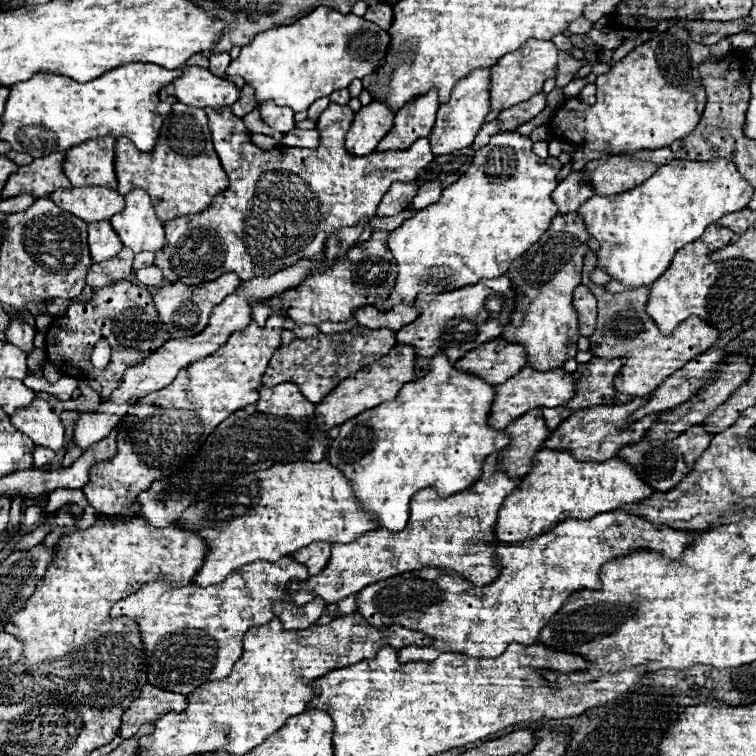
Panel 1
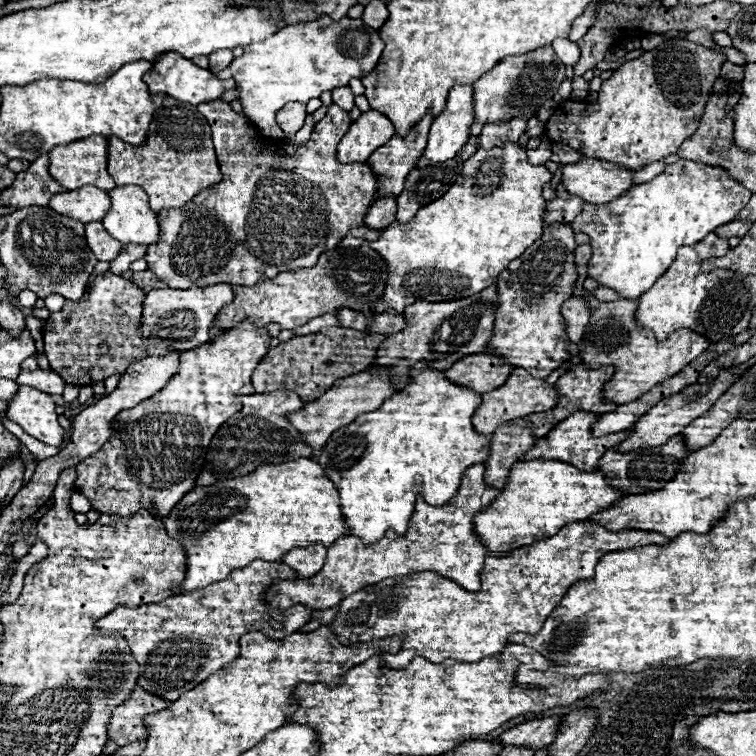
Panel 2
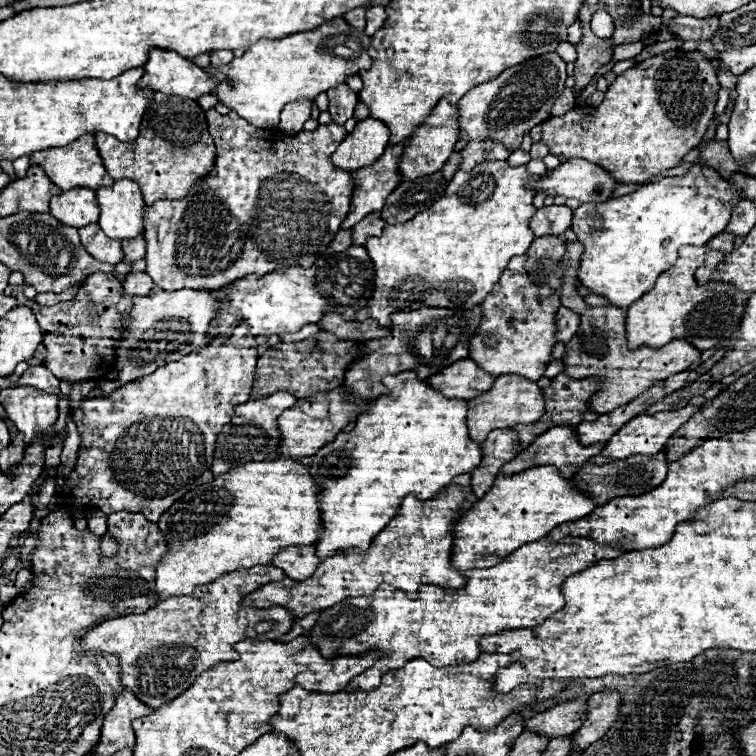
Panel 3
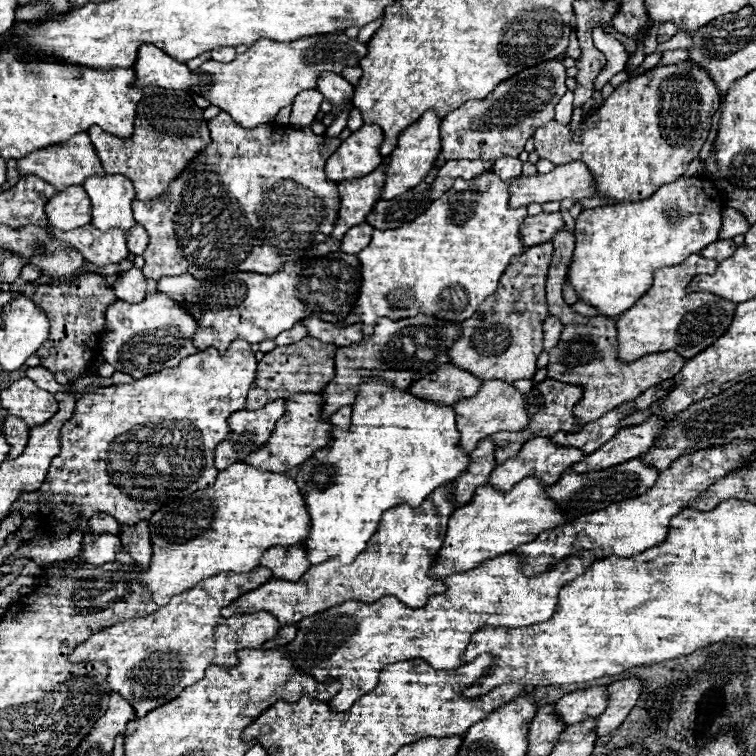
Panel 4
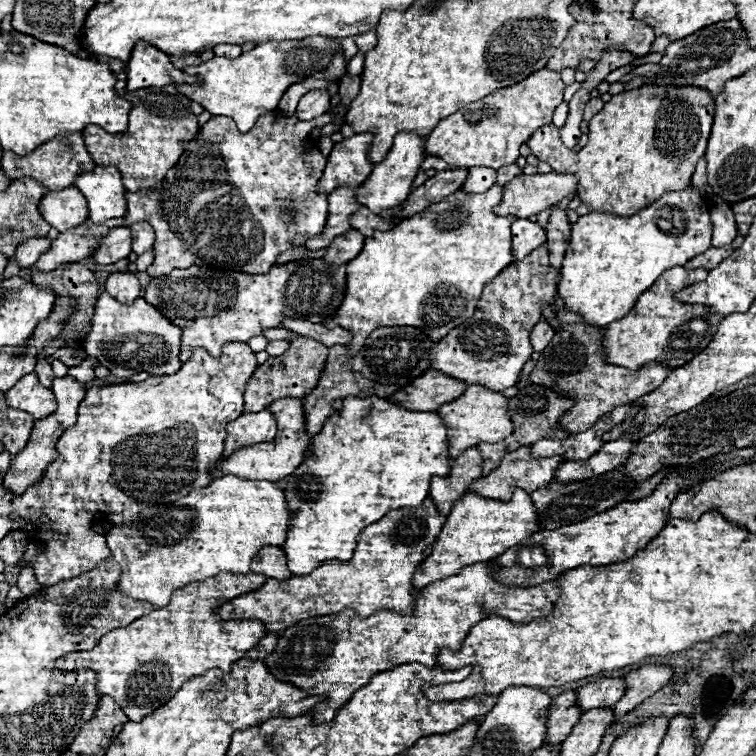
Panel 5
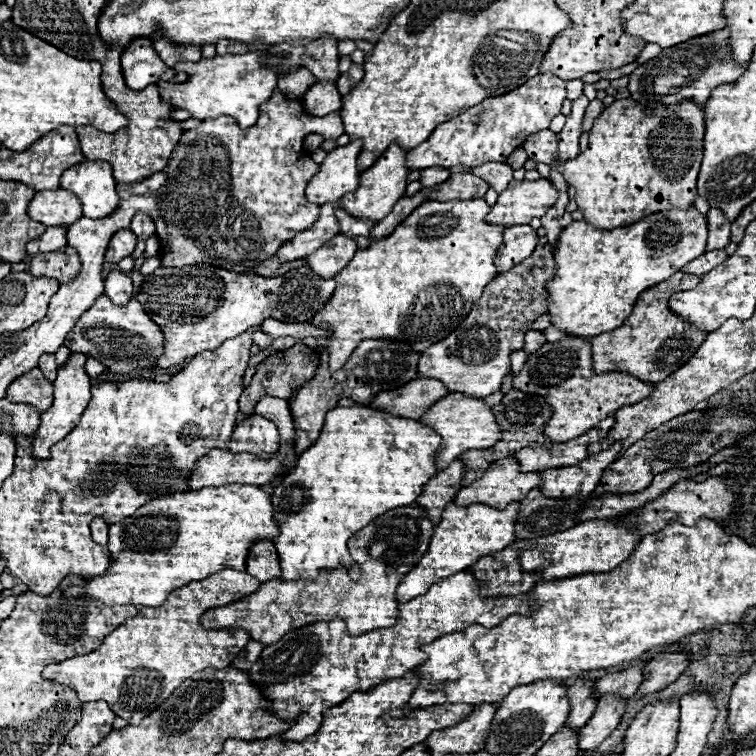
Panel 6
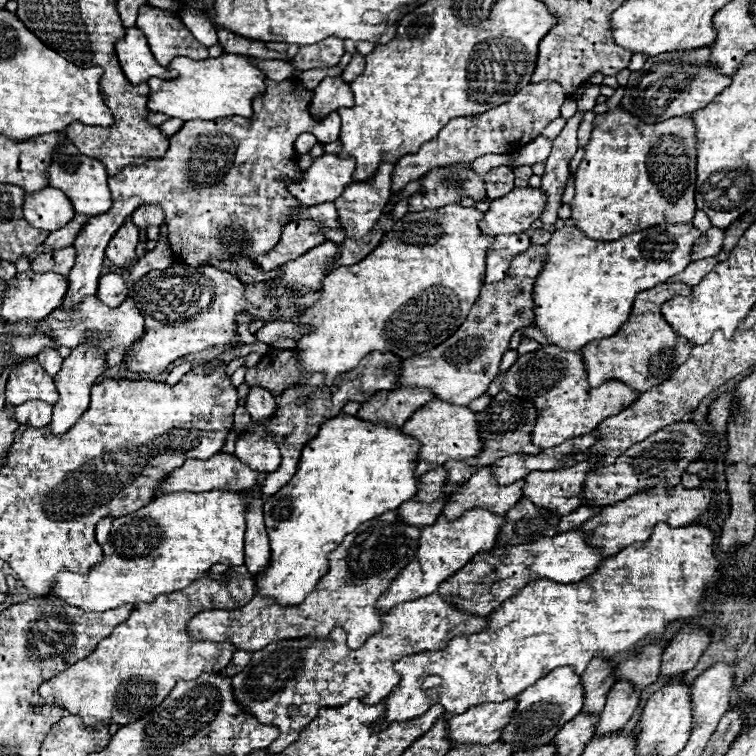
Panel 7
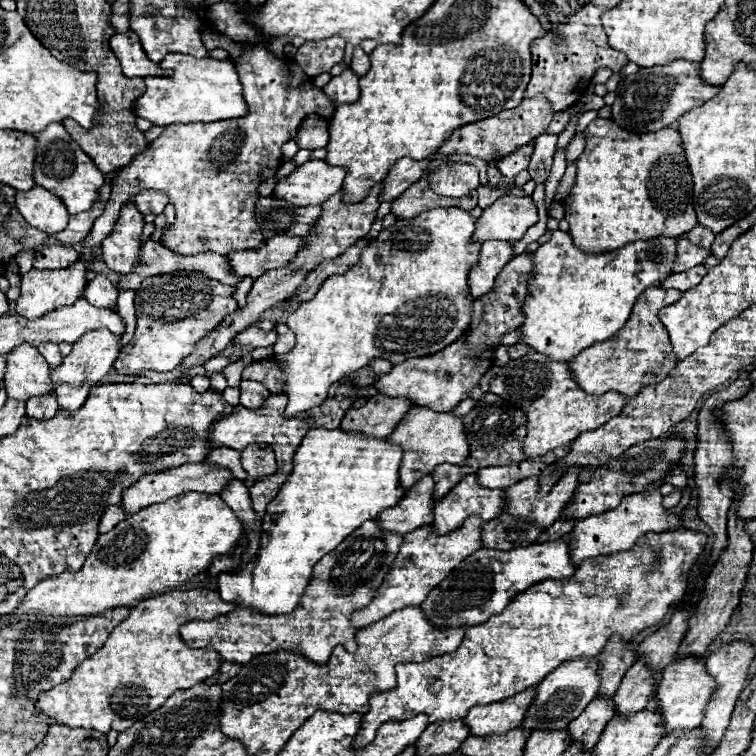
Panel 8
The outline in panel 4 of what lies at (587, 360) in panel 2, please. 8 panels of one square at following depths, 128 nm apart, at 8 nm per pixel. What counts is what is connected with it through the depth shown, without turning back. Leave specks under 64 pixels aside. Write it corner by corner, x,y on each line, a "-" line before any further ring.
566,228
558,230
552,238
554,244
554,258
550,262
550,272
548,272
548,282
546,282
546,300
550,308
550,316
556,316
564,330
560,342
548,352
550,362
548,362
548,378
554,378
558,382
566,384
578,384
584,390
582,400
574,406
574,418
580,424
590,424
604,416
608,410
626,404
634,398
638,398
642,392
646,392
650,386
656,386
674,374
680,372
684,366
684,358
674,354
674,352
658,352
650,356
642,356
640,360
632,364
624,364
618,360
618,342
616,342
616,322
614,318
606,316
580,316
572,312
572,308
562,300
562,286
566,282
566,272
568,272
568,262
574,254
574,234
568,232

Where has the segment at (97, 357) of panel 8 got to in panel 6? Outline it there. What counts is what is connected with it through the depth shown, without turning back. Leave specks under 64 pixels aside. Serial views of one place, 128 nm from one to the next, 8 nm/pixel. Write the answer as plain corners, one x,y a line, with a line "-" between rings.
72,354
66,364
62,364
58,368
58,376
54,380
54,404
52,408
48,408
44,414
42,414
42,424
38,428
38,432
34,434
36,440
34,440
34,456
38,460
46,460
50,458
50,446
56,444
58,440
66,438
66,434
70,434
76,424
80,422
82,418
82,412
86,410
88,402
90,402
90,376
86,374
84,370
84,364
86,364
86,356
82,354

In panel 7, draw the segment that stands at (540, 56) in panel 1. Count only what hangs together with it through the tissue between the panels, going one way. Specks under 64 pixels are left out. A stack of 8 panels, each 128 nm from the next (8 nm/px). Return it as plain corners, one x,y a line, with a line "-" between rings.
542,82
542,84
528,84
522,88
522,92
514,94
510,102
500,104
498,108
492,108
490,112
484,112
482,116
466,116
466,118
454,118
442,132
426,142
418,154
402,156
392,172
392,192
400,192
408,182
422,178
426,172
448,166
456,162
474,162
476,158
484,154
514,154
534,138
542,134
542,130
560,116
560,106
566,100
564,88
554,82

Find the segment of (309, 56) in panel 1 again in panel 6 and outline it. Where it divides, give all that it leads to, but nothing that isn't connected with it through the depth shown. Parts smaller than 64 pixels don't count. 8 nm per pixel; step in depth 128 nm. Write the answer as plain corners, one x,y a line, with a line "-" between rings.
276,44
270,50
248,52
244,56
226,54
214,58
202,58
198,62
178,62
174,70
186,72
188,80
180,84
160,82
158,90
164,102
168,102
172,108
188,110
196,120
232,116
238,120
240,128
250,128
258,120
260,104
264,104
272,96
278,76
300,66
302,52
304,48
300,46

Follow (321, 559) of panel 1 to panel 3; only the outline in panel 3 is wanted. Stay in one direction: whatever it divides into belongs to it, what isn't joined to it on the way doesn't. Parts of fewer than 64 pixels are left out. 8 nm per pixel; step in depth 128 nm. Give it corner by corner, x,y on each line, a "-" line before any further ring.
288,546
282,548
270,564
282,568
292,580
306,580
306,576
314,574
318,562
320,560
314,556
314,546

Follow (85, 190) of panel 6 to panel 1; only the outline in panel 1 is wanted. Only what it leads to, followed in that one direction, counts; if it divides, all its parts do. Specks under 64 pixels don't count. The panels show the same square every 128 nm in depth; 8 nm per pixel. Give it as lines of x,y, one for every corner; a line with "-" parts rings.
134,188
124,196
124,210
110,218
114,232
120,236
122,244
138,252
158,252
164,246
164,228
156,218
150,196
144,190

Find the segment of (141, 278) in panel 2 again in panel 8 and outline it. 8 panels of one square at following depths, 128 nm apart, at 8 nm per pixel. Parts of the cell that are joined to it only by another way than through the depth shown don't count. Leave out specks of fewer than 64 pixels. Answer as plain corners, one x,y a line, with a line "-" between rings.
96,274
84,288
84,294
82,294
84,300
88,300
92,306
96,308
110,308
116,304
116,298
118,298
118,290
116,286
102,274

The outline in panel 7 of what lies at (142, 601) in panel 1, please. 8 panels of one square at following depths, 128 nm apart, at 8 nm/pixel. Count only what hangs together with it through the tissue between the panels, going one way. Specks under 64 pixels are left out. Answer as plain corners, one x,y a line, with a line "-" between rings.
244,566
228,568
228,572
222,574
222,578
224,578
224,584
220,580
200,578
200,580
194,580
194,584
190,584
188,588
170,592
166,596
156,596
154,602
150,602
150,604
134,606
130,618
126,622
118,624
112,630
112,634
108,638
104,638
90,656
86,656
84,660
78,660
66,672
56,674
52,680
46,680
38,690
40,696
46,700
46,704
60,706
68,714
80,716
86,726
96,726
96,724
126,726
130,722
140,720
150,710
154,710
172,692
172,688
176,686
178,680
188,682
188,680
196,680
202,672
206,672
206,674
222,672
230,664
236,648
228,640
226,642
208,642
208,640
192,642
190,636
186,634
188,620
192,620
198,612
208,609
237,609
250,602
252,596
256,594
254,578
246,572

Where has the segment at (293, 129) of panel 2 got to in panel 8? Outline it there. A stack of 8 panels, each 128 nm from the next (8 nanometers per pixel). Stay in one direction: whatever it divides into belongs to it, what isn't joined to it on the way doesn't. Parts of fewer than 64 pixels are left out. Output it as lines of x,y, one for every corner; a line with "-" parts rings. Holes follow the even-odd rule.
346,68
342,74
334,76
322,90
324,94
338,106
338,104
352,104
360,96
358,86
358,74
354,74
350,68
-
312,116
310,120
314,120
316,124
308,124
308,118
300,124
298,128
298,134
292,138
296,140
296,144
300,148
306,148
306,150
316,150
316,148
326,148
328,144
328,124
320,124
324,122
322,118
318,116

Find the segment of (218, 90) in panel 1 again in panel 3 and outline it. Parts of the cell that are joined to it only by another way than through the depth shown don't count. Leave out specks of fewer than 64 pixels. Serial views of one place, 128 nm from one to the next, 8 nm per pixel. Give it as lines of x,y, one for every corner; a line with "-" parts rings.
152,48
148,52
144,78
138,82
138,88
150,88
162,94
176,94
192,100
210,94
216,86
218,82
212,82
202,68
176,52
162,52
160,48

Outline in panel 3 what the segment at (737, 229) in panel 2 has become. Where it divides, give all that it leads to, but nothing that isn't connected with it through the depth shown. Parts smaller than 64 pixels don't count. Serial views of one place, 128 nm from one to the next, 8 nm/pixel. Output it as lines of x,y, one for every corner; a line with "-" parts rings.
728,232
718,234
716,238
712,238
712,240
708,242
708,248
720,250
720,252
724,252
724,254
730,254
730,252
734,250
734,234
728,234

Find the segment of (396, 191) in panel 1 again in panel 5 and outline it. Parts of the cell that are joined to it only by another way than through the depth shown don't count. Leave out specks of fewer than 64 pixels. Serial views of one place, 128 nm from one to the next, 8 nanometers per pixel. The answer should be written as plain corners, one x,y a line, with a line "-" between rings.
348,230
346,234
342,236
336,236
332,240
332,244
326,248
326,254
324,254
324,262
330,264
330,266
338,266
338,264
346,264
350,260
354,260
360,250
364,246
364,236
354,232
354,230

